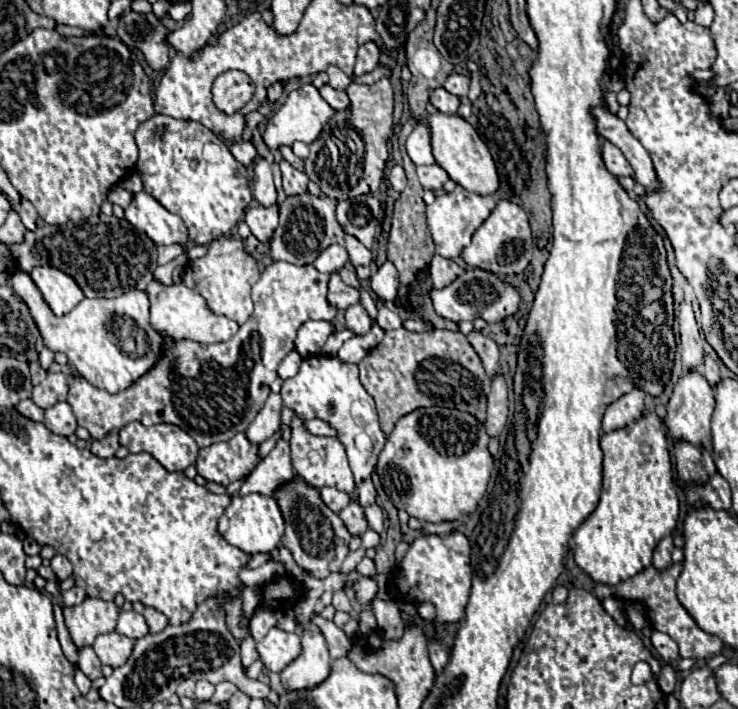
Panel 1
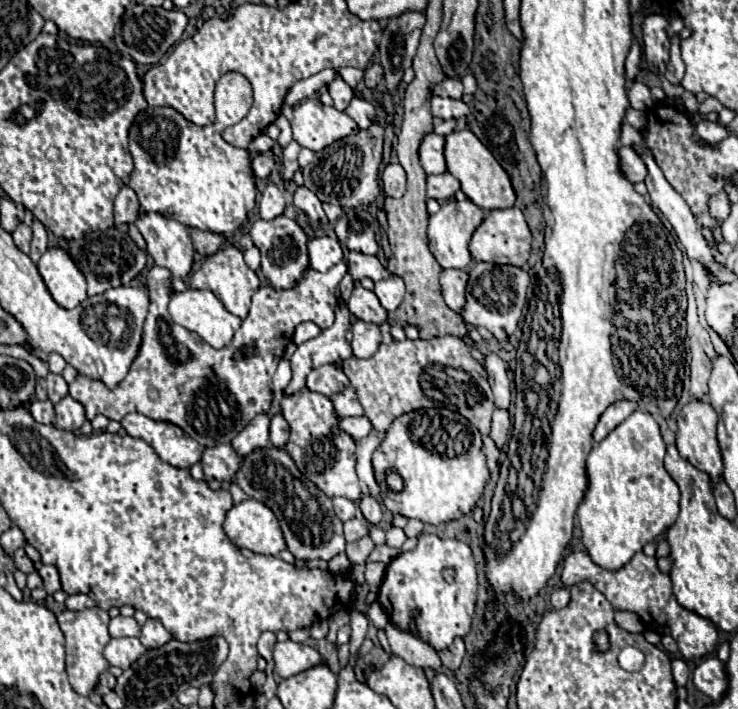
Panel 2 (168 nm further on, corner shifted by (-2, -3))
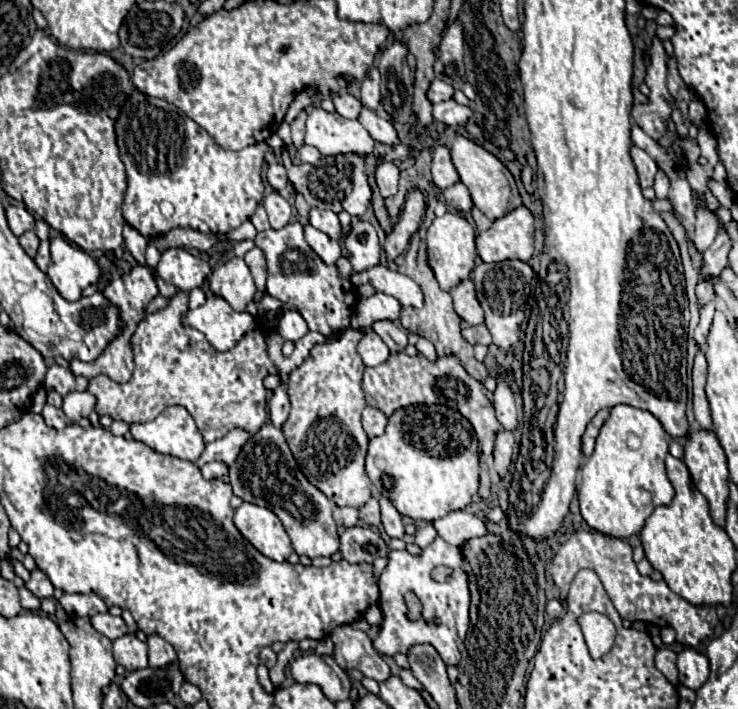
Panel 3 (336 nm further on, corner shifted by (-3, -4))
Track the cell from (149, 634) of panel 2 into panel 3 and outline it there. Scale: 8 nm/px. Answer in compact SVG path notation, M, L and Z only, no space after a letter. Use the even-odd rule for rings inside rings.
M149 636L147 638L149 646L149 666L151 668L165 668L169 664L177 662L177 654L171 644L167 644L161 636Z

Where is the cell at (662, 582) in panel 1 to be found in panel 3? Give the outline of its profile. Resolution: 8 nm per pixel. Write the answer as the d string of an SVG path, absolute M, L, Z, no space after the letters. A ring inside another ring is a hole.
M579 530L575 532L553 556L553 566L551 566L551 576L555 584L561 590L561 600L565 600L569 584L581 568L595 568L597 576L601 578L605 592L609 594L613 606L617 608L619 616L635 622L643 620L655 626L673 626L677 632L677 640L683 646L695 648L699 642L703 642L707 636L711 636L713 626L717 624L717 614L715 608L711 606L693 606L685 602L681 596L677 596L665 582L655 582L649 576L641 576L637 572L637 566L631 558L631 546L623 540L617 540L613 536L605 536L595 530Z

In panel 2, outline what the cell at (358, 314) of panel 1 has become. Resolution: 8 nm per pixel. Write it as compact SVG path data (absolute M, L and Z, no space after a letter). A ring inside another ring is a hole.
M356 319L352 323L352 351L356 357L372 357L382 341L380 329L374 323L364 323L360 319Z

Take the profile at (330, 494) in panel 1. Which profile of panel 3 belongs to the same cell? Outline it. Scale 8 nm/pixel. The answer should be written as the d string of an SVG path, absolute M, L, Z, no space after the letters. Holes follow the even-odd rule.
M333 508L333 518L337 524L343 524L345 528L357 526L359 524L359 510L357 508Z

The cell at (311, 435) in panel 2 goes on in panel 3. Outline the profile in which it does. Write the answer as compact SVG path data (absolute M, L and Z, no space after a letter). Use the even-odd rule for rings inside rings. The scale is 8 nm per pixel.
M347 328L341 334L333 336L331 340L313 346L305 362L289 374L291 412L283 424L287 444L305 478L337 506L353 506L353 508L361 508L371 498L371 482L365 474L365 454L369 438L361 426L361 410L367 406L365 392L361 392L361 376L365 372L365 364L357 352L361 336L363 336L361 330Z

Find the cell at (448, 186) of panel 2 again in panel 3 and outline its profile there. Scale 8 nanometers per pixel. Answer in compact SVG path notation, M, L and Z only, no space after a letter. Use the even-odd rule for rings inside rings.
M457 182L457 184L453 184L451 188L443 190L443 196L445 196L445 202L447 202L447 206L455 208L457 212L469 214L469 212L471 212L471 208L473 208L471 194L469 194L467 186L465 186L465 184L461 184L461 182Z

